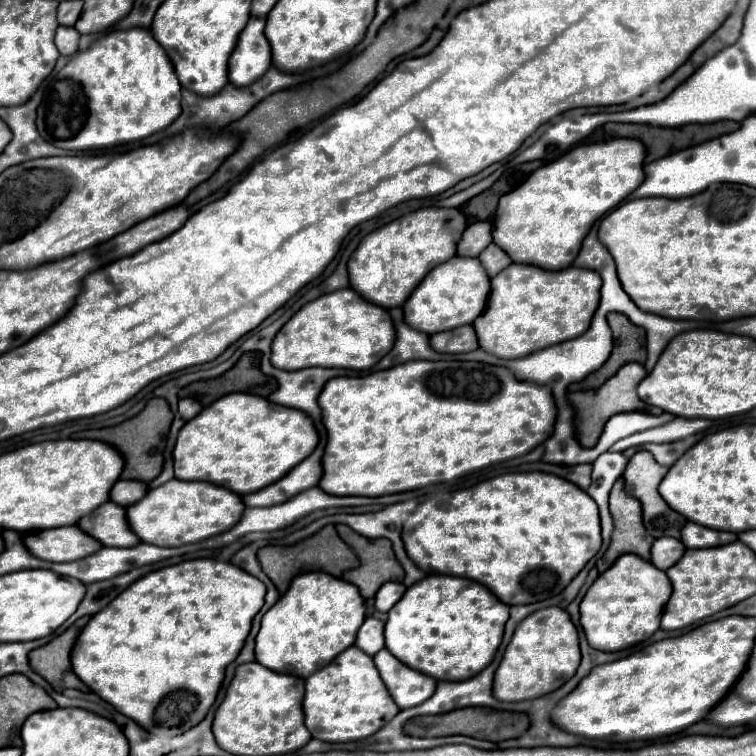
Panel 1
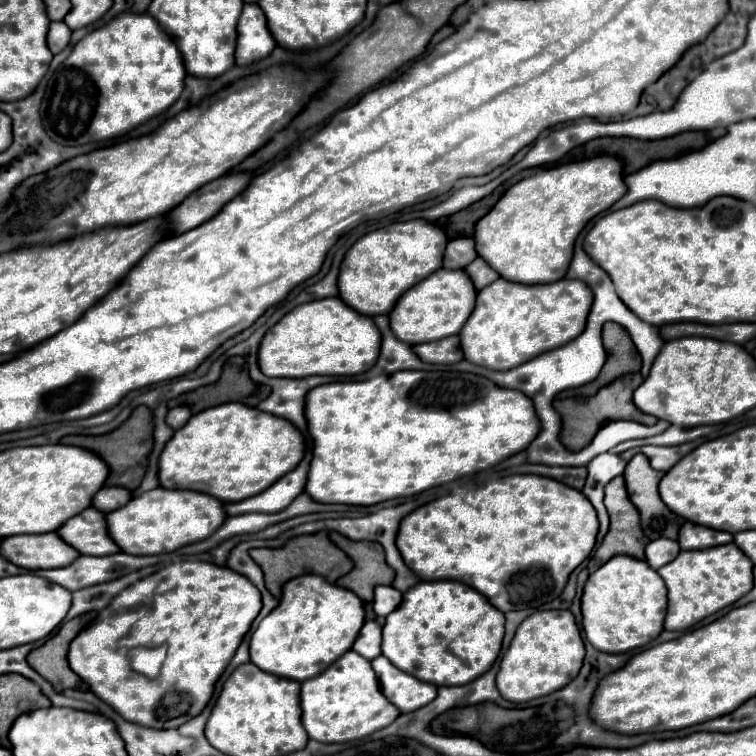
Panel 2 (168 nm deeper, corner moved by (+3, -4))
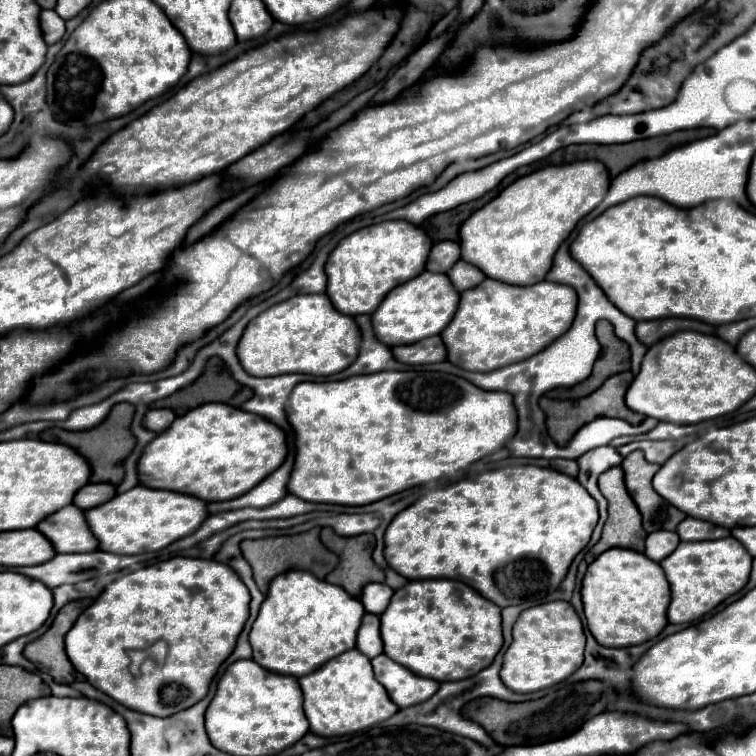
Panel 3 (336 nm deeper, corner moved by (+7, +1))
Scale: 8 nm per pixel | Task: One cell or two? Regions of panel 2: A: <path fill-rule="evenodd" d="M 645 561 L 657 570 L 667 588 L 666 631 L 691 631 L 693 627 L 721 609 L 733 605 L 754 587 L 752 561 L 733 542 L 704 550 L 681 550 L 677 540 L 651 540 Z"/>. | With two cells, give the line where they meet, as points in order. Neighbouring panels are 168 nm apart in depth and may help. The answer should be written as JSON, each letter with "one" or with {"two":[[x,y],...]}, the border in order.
{"A":{"two":[[681,550],[672,560],[657,570]]}}

